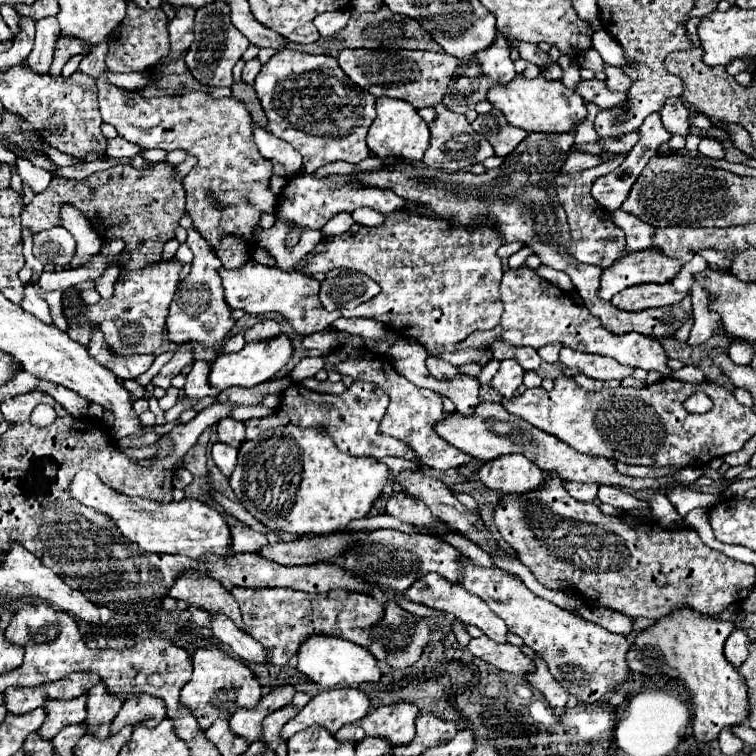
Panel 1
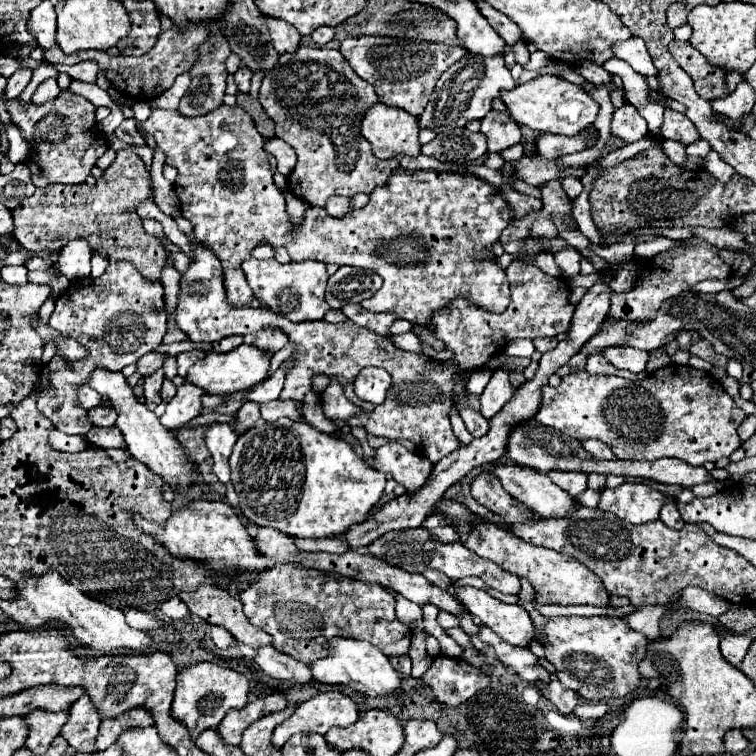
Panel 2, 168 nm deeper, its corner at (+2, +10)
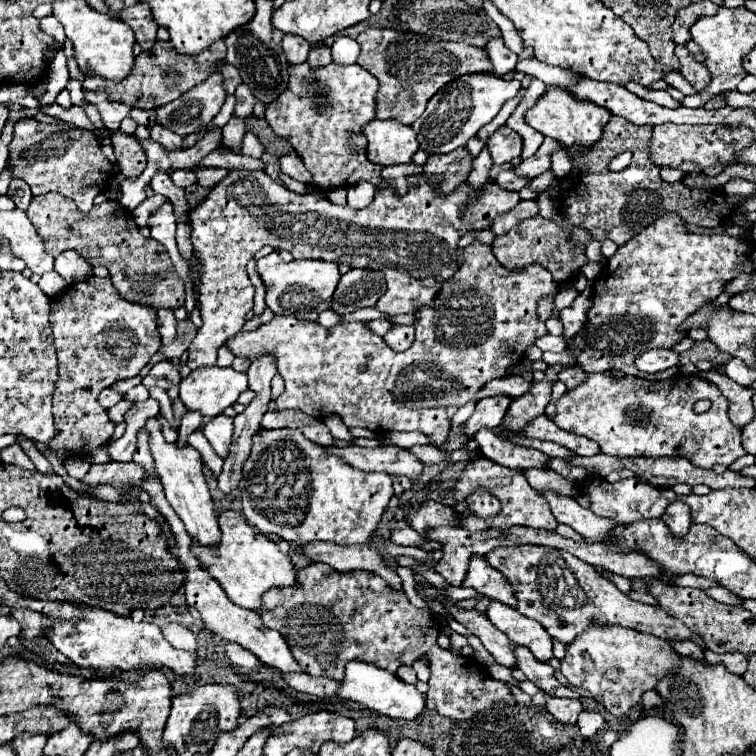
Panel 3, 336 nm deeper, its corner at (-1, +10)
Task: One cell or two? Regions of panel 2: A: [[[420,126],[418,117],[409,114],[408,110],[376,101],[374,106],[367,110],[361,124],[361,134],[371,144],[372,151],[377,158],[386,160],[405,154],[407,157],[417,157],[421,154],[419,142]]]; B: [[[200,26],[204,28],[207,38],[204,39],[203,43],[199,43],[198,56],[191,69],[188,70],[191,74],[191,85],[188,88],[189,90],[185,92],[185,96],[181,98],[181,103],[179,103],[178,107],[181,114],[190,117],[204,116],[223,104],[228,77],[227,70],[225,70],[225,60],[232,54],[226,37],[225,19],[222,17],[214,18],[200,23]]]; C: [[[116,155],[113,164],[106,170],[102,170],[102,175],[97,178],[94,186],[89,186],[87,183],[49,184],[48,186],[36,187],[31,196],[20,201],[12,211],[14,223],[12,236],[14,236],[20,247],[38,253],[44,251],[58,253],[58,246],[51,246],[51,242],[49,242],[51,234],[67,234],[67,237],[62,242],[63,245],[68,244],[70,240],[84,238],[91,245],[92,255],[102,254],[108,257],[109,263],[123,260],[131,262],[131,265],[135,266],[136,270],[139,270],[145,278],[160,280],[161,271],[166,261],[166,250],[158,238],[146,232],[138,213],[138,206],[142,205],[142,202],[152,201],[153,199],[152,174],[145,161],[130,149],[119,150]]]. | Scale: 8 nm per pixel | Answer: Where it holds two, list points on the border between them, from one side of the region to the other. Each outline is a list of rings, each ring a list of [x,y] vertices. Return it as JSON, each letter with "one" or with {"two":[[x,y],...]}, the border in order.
{"A":"one","B":"one","C":"one"}

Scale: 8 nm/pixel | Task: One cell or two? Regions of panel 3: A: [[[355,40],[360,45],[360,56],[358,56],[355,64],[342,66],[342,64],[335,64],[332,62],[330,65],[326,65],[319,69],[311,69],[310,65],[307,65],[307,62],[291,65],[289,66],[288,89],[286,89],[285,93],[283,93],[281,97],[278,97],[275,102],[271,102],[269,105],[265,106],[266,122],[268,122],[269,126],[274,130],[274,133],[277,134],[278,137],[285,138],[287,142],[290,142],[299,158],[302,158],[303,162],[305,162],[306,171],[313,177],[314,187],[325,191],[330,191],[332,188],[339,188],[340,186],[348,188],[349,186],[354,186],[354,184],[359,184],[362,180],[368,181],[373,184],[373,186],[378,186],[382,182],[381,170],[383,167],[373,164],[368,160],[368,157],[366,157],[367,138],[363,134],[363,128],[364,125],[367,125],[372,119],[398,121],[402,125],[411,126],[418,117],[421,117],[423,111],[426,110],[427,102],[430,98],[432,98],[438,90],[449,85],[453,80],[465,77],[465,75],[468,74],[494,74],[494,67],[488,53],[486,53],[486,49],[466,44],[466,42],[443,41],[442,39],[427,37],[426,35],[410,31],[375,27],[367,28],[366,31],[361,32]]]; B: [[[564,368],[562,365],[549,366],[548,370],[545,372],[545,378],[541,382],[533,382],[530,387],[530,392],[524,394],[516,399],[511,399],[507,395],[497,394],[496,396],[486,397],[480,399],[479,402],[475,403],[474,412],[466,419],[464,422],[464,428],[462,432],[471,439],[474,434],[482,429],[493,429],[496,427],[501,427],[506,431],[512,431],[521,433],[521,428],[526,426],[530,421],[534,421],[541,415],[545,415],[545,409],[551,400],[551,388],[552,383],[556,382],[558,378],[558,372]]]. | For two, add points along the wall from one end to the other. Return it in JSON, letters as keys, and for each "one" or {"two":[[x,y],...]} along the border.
{"A":{"two":[[355,63],[369,71],[377,80],[378,87],[374,96],[375,118]]},"B":{"two":[[513,399],[507,407],[501,424]]}}

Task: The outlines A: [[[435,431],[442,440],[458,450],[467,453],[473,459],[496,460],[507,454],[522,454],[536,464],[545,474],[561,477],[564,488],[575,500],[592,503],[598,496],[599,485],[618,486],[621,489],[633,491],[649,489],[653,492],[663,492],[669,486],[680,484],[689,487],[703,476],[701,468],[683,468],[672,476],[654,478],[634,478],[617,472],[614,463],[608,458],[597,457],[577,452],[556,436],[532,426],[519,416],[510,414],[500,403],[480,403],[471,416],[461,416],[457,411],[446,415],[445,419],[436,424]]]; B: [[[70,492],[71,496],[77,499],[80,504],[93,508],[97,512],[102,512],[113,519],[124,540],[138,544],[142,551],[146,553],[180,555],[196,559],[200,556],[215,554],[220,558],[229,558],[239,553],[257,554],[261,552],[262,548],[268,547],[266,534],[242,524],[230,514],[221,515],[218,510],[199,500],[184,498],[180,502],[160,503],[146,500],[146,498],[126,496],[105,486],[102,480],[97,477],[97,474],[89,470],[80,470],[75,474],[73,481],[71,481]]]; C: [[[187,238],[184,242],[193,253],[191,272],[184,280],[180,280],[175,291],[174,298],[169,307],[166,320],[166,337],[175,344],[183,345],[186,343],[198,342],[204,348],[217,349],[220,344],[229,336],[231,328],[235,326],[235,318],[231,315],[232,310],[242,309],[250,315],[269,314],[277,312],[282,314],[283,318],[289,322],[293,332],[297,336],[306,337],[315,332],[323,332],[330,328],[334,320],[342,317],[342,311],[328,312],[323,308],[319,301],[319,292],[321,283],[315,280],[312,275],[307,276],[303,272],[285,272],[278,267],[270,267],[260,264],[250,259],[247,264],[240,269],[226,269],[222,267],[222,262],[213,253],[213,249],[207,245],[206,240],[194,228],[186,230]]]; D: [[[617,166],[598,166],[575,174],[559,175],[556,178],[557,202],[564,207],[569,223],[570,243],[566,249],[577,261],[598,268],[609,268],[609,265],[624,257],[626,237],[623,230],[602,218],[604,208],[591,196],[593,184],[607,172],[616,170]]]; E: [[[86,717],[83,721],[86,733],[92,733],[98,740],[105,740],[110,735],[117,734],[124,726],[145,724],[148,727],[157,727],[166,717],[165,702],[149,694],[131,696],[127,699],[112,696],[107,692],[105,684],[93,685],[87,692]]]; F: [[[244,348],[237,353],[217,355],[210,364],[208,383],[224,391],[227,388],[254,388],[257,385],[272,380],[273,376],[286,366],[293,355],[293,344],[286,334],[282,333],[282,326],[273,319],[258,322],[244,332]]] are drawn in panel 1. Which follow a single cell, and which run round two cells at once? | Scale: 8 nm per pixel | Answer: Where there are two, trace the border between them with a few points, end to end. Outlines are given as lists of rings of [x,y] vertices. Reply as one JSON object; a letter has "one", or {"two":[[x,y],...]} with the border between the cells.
{"A":{"two":[[564,481],[592,482],[598,485]]},"B":{"two":[[224,515],[223,517],[231,536],[230,549],[234,553]]},"C":{"two":[[222,267],[218,274],[221,278],[225,302],[232,309]]},"D":"one","E":{"two":[[124,699],[122,705],[112,718],[109,727],[110,734]]},"F":{"two":[[281,332],[279,335],[268,339],[246,342]]}}

